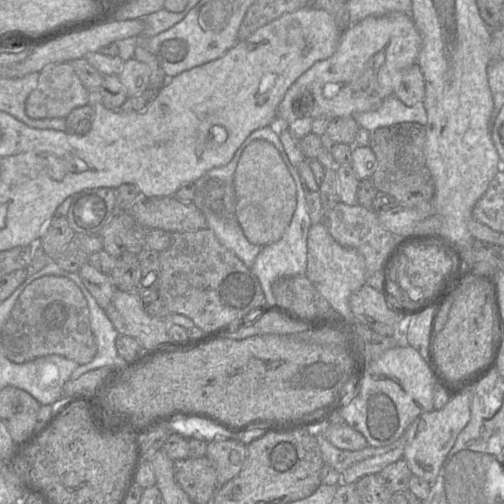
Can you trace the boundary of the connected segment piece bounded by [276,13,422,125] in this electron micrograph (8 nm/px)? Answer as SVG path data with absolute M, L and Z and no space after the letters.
M410 14L368 16L353 23L342 32L337 50L333 55L316 62L289 87L278 105L276 123L287 125L300 117L317 118L322 115L333 118L353 117L356 113L376 108L385 98L393 95L404 70L417 62L421 44L420 33Z

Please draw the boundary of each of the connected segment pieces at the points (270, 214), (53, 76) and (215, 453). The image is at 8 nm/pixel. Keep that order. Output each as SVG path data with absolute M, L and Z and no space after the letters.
M264 140L248 145L238 161L233 185L236 196L235 215L245 237L262 247L280 240L290 225L297 198L296 184L278 149Z
M55 63L40 71L38 84L26 100L26 113L33 119L66 118L73 109L88 103L89 91L76 75L71 63Z
M236 439L207 443L206 457L216 471L216 489L236 477L246 460L246 445Z

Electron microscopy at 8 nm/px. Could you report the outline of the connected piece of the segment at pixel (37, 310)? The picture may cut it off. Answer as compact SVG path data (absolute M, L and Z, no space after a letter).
M42 276L25 287L2 327L1 343L4 355L16 364L60 355L81 365L91 362L97 353L87 300L64 276Z

